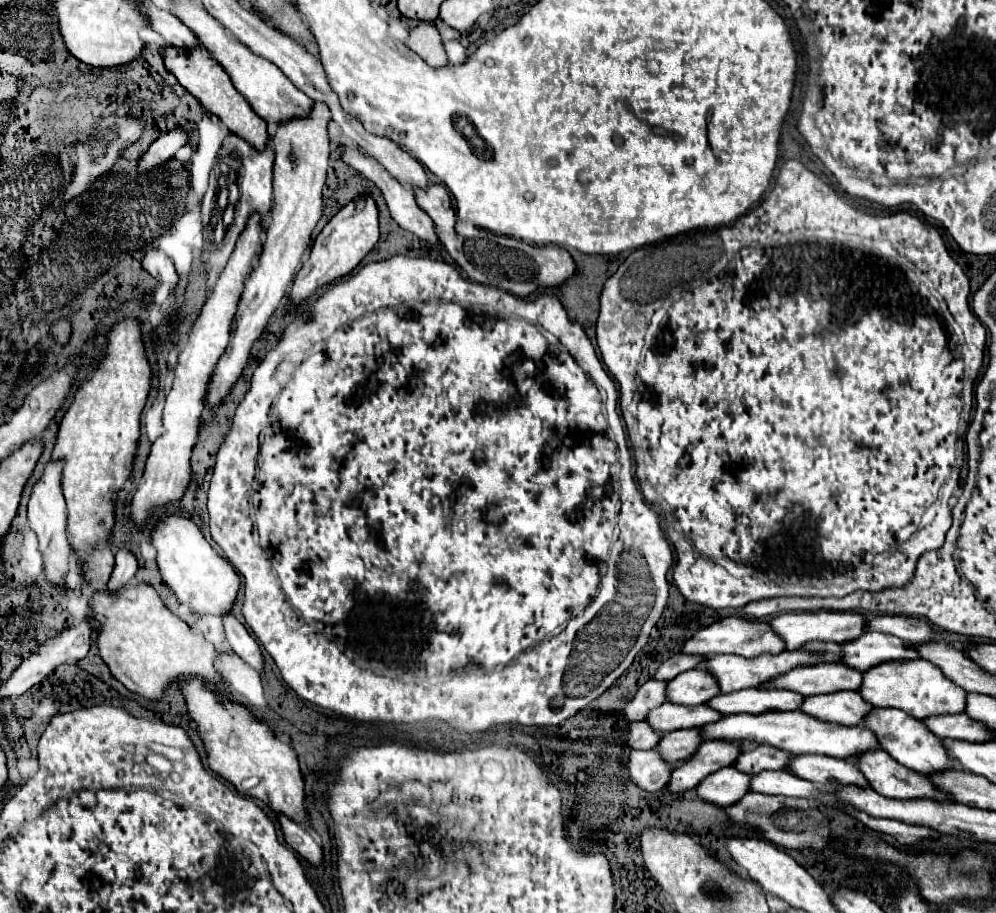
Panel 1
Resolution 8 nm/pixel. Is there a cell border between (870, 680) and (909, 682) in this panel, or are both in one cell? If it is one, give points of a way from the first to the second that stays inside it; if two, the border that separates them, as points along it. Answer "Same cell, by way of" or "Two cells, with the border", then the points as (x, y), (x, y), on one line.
Same cell, by way of (912, 685)

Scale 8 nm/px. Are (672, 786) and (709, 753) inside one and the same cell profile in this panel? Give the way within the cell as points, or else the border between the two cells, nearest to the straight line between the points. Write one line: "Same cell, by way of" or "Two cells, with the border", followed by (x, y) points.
Same cell, by way of (680, 785)

